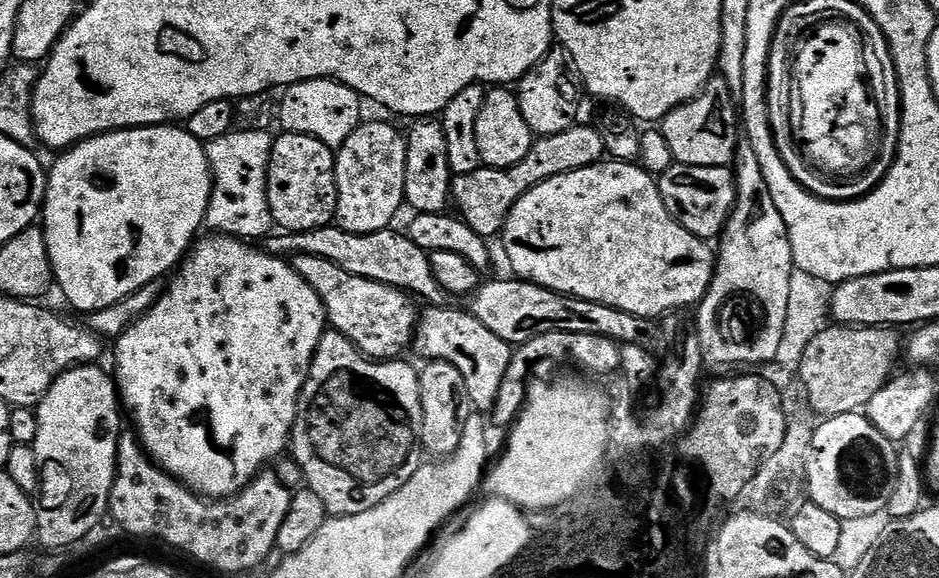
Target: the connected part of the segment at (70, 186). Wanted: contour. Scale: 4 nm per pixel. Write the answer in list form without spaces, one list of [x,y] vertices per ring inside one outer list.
[[[153,124],[147,128],[122,128],[115,132],[105,132],[103,136],[92,136],[89,140],[81,140],[73,148],[61,151],[57,156],[60,157],[53,162],[52,168],[50,164],[46,172],[48,185],[42,209],[42,227],[46,238],[46,250],[50,254],[50,266],[55,287],[58,292],[60,288],[61,294],[81,314],[97,312],[106,306],[114,306],[114,302],[126,298],[126,294],[134,294],[134,290],[142,290],[142,286],[167,277],[188,255],[197,239],[196,231],[200,227],[203,229],[208,219],[208,203],[212,193],[212,171],[204,153],[204,144],[198,138],[194,138],[194,134],[190,134],[187,127]]]

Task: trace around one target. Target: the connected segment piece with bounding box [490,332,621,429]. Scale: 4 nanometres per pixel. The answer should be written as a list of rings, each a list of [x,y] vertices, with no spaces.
[[[561,332],[542,334],[530,342],[519,345],[512,353],[506,378],[502,378],[502,386],[498,386],[498,396],[492,407],[490,419],[498,427],[505,427],[504,429],[515,424],[516,417],[520,415],[520,410],[524,406],[526,385],[529,383],[528,375],[531,374],[532,367],[536,363],[557,364],[560,368],[577,368],[578,371],[589,372],[592,376],[608,378],[620,371],[620,349],[621,345],[610,338],[602,338],[594,334],[562,334]]]

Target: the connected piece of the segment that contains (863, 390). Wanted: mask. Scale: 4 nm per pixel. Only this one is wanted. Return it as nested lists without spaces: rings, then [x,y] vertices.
[[[828,326],[806,346],[798,383],[806,403],[817,417],[827,418],[864,410],[870,400],[892,379],[896,359],[902,356],[902,336],[895,327],[857,328]]]

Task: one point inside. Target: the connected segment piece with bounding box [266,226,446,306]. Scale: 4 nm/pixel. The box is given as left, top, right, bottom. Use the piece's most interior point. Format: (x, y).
(386, 257)

